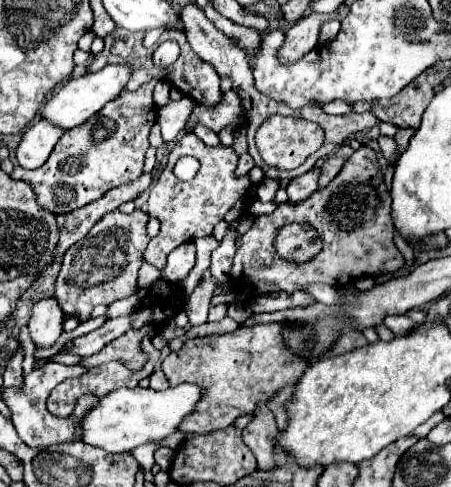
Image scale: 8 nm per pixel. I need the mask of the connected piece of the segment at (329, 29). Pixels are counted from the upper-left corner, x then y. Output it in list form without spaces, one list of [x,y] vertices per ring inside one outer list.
[[[337,20],[323,23],[319,35],[319,44],[329,44],[331,41],[333,41],[338,34],[340,27],[341,23]]]

